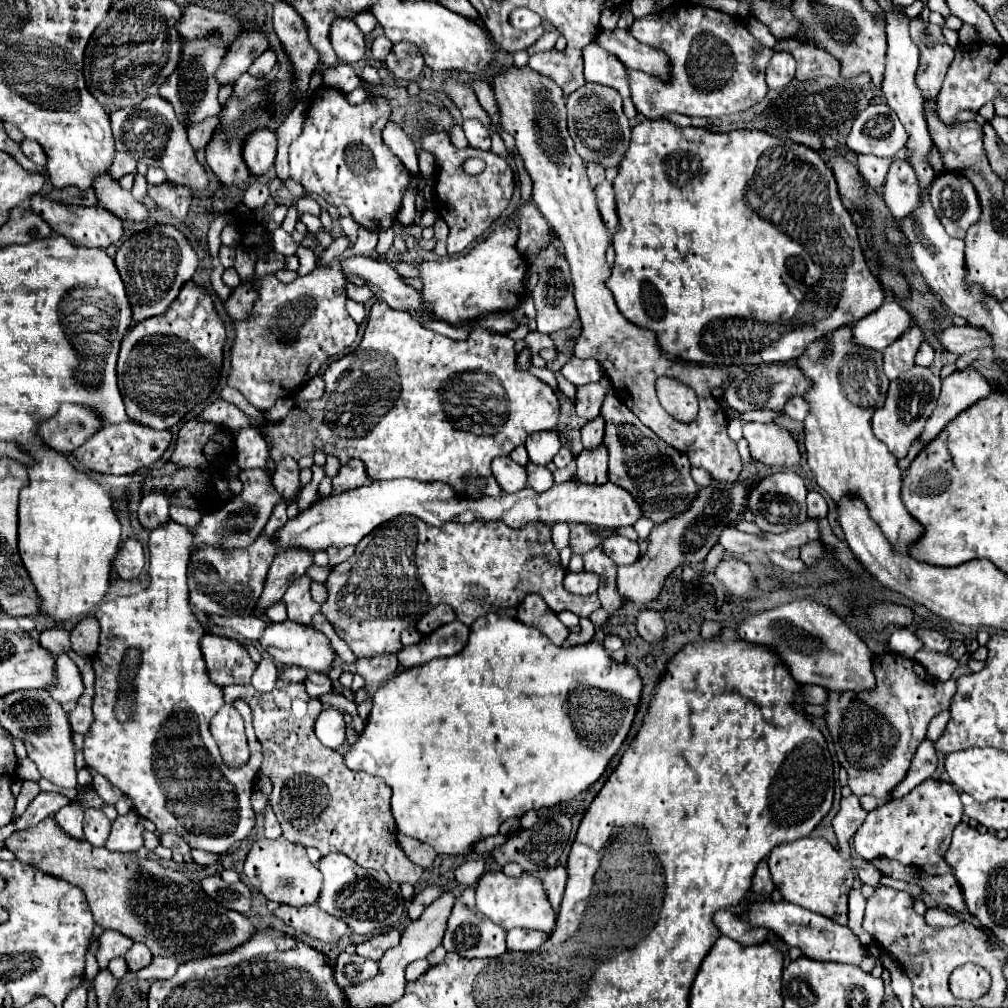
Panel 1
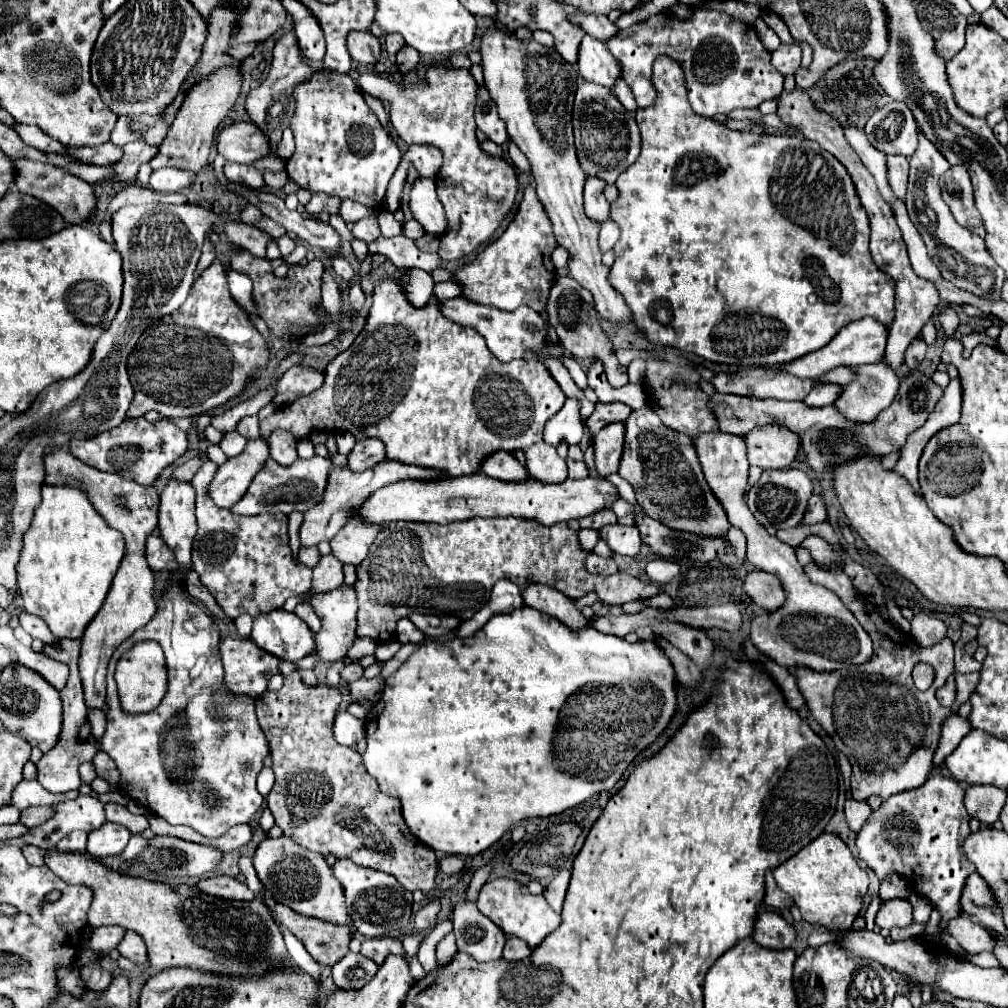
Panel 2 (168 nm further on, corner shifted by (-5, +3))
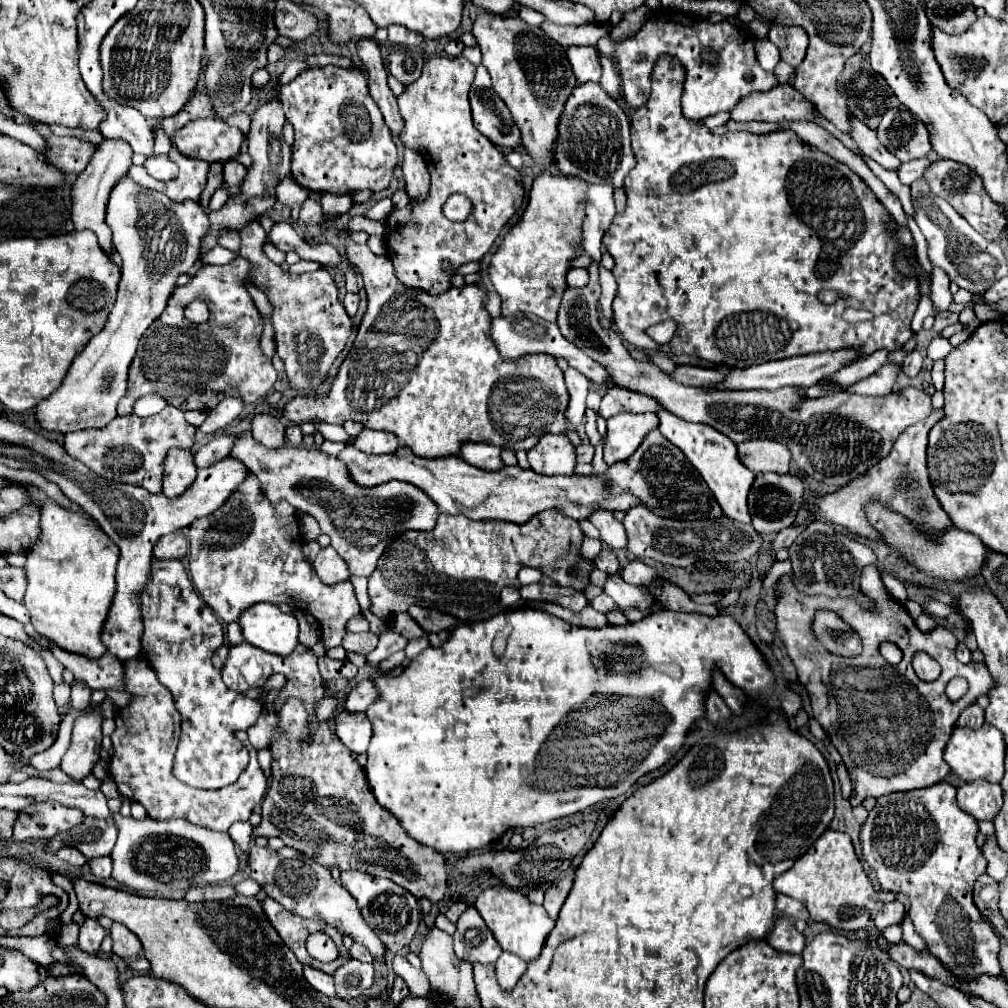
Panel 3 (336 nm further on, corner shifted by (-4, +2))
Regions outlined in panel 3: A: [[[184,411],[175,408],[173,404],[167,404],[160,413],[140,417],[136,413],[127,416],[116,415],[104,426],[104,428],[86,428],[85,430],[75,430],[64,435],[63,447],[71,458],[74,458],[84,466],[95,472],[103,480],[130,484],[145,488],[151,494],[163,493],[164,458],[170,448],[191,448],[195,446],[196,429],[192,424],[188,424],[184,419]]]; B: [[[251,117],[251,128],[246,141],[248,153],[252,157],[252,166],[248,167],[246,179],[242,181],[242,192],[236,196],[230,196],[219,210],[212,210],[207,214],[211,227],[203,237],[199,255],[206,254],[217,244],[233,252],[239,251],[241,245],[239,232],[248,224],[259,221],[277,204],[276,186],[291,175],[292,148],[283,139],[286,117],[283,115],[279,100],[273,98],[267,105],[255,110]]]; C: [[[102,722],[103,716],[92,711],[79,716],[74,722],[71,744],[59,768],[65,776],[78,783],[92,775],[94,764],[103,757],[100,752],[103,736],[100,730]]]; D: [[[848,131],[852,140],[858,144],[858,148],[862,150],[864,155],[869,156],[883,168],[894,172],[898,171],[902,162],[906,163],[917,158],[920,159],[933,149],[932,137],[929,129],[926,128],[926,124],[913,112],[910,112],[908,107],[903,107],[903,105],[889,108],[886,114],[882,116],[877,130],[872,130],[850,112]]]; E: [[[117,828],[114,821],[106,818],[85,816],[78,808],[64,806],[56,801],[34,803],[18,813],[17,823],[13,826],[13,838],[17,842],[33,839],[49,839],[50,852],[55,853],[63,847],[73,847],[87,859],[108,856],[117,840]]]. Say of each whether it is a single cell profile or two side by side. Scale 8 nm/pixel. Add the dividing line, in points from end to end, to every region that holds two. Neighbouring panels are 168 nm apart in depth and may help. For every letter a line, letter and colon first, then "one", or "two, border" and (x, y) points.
A: one
B: two, border (238, 232), (235, 229), (224, 231), (217, 238), (218, 243)
C: one
D: two, border (877, 130), (876, 135), (880, 142), (900, 163)
E: two, border (85, 816), (78, 823), (64, 831), (58, 831), (49, 839)

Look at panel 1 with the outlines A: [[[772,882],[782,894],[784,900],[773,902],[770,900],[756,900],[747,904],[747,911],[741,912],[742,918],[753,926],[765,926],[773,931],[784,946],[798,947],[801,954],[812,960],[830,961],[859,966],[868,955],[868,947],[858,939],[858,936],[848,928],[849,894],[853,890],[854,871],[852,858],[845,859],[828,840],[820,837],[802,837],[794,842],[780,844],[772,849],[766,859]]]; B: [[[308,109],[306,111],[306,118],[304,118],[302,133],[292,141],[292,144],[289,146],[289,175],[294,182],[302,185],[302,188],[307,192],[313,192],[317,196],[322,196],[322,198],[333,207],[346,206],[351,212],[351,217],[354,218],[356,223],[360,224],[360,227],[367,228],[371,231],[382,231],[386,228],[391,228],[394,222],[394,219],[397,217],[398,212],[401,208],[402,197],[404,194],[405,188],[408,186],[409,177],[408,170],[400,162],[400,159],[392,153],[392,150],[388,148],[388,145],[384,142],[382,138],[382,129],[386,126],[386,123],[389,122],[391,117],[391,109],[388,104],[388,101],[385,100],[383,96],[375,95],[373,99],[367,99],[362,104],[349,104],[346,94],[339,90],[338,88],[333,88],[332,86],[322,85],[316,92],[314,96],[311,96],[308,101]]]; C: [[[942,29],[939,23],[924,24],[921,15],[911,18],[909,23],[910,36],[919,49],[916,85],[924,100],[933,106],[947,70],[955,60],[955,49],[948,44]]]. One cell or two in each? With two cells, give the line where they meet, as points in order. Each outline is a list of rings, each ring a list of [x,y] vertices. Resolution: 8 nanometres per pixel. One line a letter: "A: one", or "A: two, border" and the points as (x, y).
A: two, border (783, 900), (795, 903), (825, 915), (842, 925), (846, 925)
B: one
C: one

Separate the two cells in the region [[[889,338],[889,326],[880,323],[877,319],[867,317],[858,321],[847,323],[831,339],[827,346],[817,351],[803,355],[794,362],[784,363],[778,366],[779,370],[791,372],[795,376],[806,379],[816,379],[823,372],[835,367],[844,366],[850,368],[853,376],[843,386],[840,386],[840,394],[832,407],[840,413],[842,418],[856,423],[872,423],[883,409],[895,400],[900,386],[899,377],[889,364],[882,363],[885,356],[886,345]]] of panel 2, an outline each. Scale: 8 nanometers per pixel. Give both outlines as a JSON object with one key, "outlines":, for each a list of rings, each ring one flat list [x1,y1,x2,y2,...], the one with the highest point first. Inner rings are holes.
{"outlines":[[[872,317,858,319,858,321,847,323,846,326,843,326,837,335,831,339,831,342,827,343,827,346,803,355,802,358,795,359,794,362,784,363,778,368,801,378,816,379,823,375,823,372,830,371,835,367,844,366,850,368,851,366,868,363,879,363,884,359,888,338,888,325,880,323,880,321]],[[868,363,859,366,851,366,853,376,843,386,840,386,840,394,832,407,840,413,842,418,856,423,872,423,883,409,895,400,900,386,899,377,894,369,886,363]]]}

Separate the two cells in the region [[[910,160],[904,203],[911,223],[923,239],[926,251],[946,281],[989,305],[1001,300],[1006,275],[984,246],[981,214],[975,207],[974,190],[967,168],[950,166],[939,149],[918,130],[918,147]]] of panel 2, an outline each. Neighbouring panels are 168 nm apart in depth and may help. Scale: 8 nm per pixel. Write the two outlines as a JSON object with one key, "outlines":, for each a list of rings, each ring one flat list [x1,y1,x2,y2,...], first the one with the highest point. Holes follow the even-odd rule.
{"outlines":[[[918,130,918,147,909,160,910,174,904,203,909,219,921,234,933,263,942,277,959,290,975,295,985,304,987,304,985,301,990,301,989,305,998,302,1001,300,1002,287,1006,281,1003,269,995,263,991,255,988,255,984,239,961,227,942,199,939,181,941,175,949,170,949,162,920,130]],[[949,166,940,177,941,195,951,210,955,221,971,234,981,238,986,235,981,214,975,207,974,190,967,168]]]}

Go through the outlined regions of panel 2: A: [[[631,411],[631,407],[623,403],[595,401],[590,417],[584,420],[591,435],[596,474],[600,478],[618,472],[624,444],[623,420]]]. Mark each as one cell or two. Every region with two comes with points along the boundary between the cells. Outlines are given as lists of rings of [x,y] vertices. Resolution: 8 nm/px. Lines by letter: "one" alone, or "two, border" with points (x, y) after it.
A: two, border (622, 422), (610, 422), (591, 437)

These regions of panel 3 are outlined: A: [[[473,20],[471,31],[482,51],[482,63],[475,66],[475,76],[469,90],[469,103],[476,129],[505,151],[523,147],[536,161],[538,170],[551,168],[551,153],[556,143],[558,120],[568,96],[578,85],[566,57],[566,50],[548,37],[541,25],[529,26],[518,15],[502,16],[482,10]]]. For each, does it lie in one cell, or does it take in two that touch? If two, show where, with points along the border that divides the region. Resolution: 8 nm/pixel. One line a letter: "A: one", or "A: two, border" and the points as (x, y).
A: two, border (481, 64), (489, 73), (492, 89), (501, 98), (513, 122), (519, 129), (522, 146)

